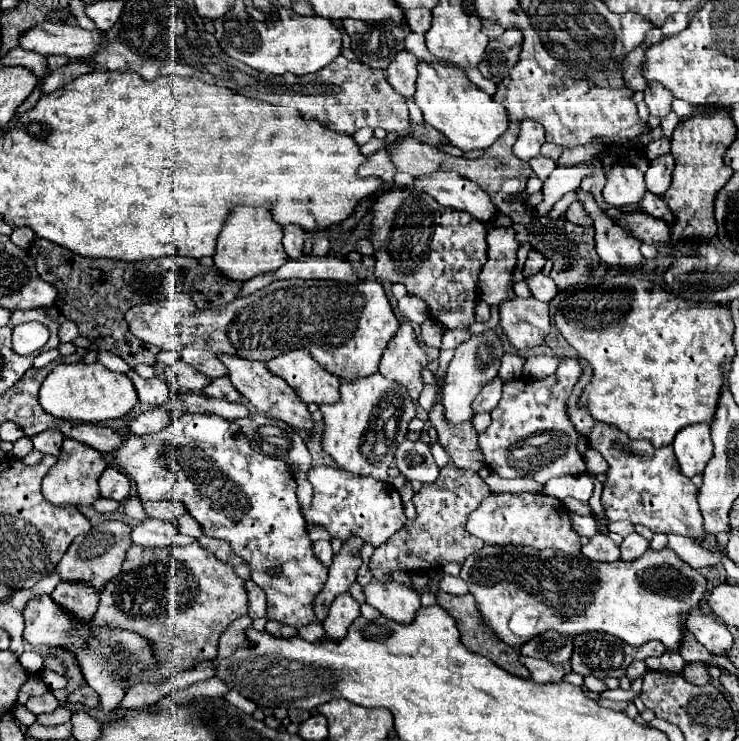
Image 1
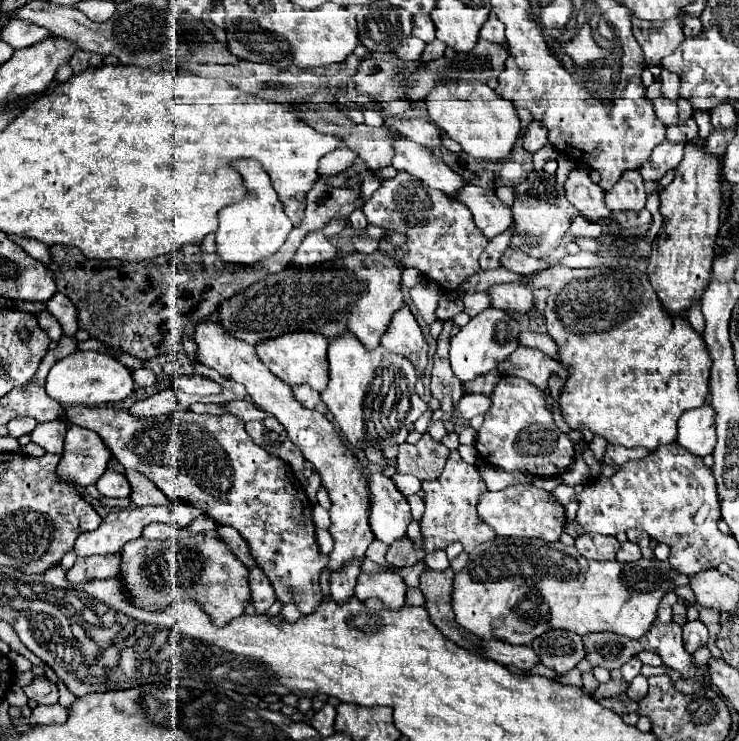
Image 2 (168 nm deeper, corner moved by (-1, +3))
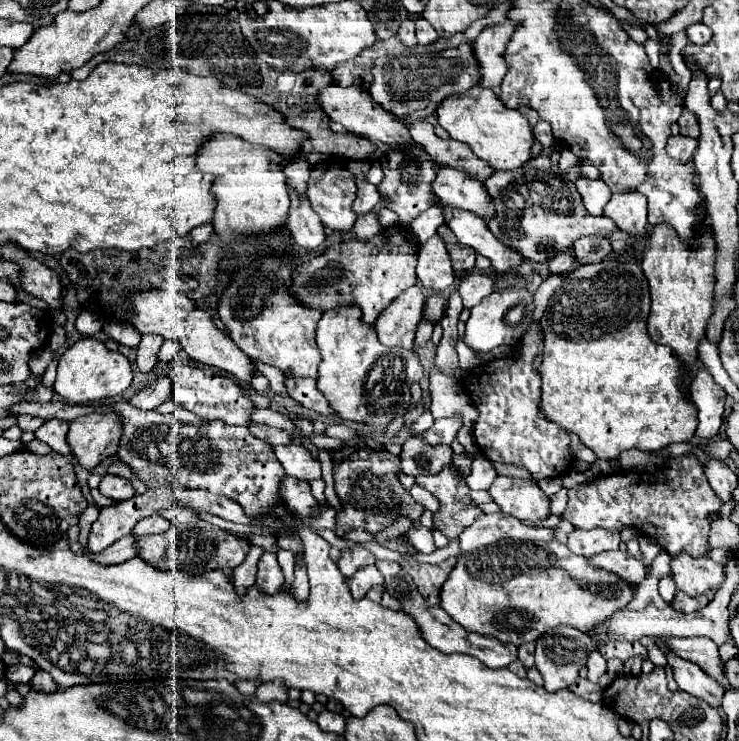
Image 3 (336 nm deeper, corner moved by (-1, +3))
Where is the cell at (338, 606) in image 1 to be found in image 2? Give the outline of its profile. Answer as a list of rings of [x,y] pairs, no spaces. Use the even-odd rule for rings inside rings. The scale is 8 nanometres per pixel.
[[[356,561],[354,565],[346,565],[346,569],[340,569],[338,573],[330,575],[332,597],[338,605],[348,603],[354,597],[354,585],[358,575],[360,575],[360,561]]]

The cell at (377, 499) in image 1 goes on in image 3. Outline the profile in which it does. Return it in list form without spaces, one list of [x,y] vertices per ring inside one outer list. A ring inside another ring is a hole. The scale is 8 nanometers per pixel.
[[[410,527],[410,531],[406,533],[406,539],[416,547],[416,551],[420,553],[432,553],[436,551],[434,539],[432,539],[432,531],[426,527]]]

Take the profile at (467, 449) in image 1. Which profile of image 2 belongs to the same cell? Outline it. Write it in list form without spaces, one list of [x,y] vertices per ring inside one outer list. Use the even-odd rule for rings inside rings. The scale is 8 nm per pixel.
[[[444,321],[442,333],[438,337],[438,347],[434,353],[434,365],[432,365],[432,397],[440,401],[440,411],[444,417],[450,419],[454,427],[468,427],[470,421],[462,419],[456,411],[458,401],[464,395],[462,383],[454,377],[450,363],[448,363],[448,347],[450,347],[450,333],[452,333],[452,321]]]

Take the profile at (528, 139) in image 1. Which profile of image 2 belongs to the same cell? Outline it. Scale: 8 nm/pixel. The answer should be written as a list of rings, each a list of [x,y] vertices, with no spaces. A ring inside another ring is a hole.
[[[532,121],[522,137],[522,147],[524,151],[530,151],[530,153],[536,153],[538,149],[542,149],[544,145],[548,143],[546,139],[546,127],[540,123],[540,121]]]

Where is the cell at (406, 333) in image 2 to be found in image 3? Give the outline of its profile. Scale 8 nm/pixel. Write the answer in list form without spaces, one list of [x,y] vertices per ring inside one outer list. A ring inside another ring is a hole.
[[[420,285],[408,287],[400,297],[396,297],[396,301],[388,305],[388,309],[382,311],[382,317],[374,321],[378,339],[386,347],[412,349],[416,327],[422,319],[422,305],[424,305],[422,287]]]

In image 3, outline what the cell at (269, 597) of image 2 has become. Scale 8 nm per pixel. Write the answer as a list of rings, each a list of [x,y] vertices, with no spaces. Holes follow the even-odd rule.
[[[264,553],[258,563],[256,585],[266,593],[276,593],[284,583],[284,573],[276,559],[276,553]]]

